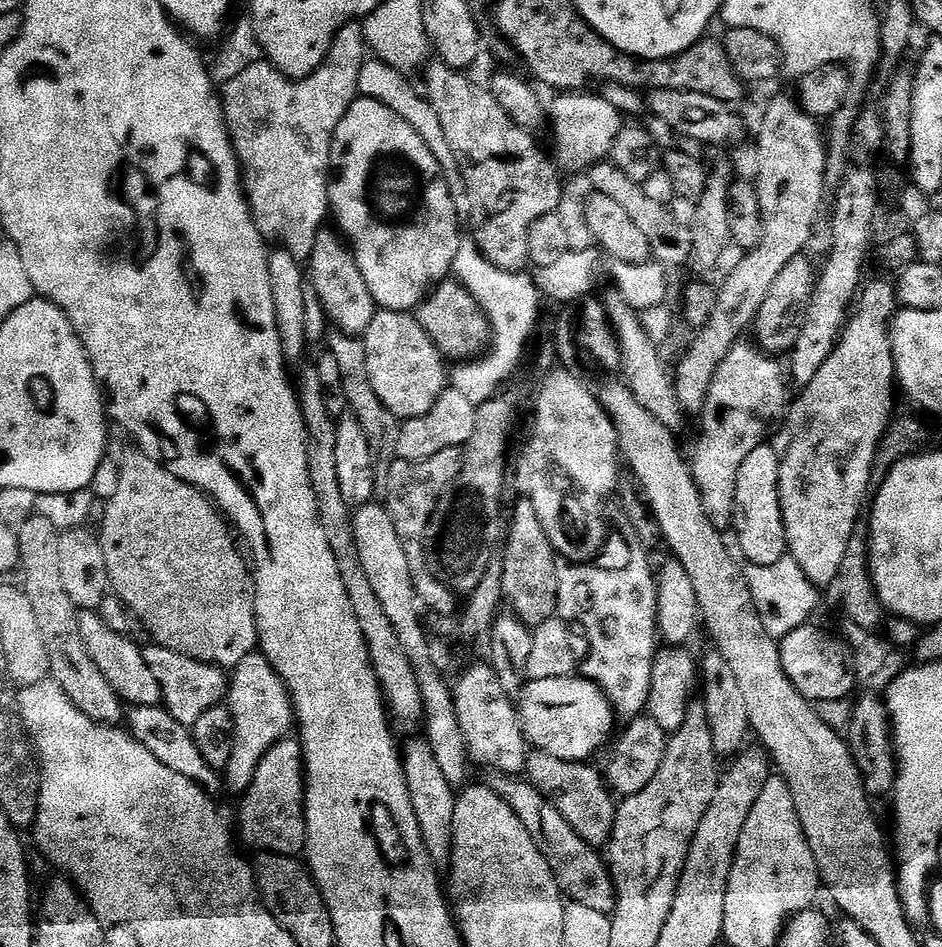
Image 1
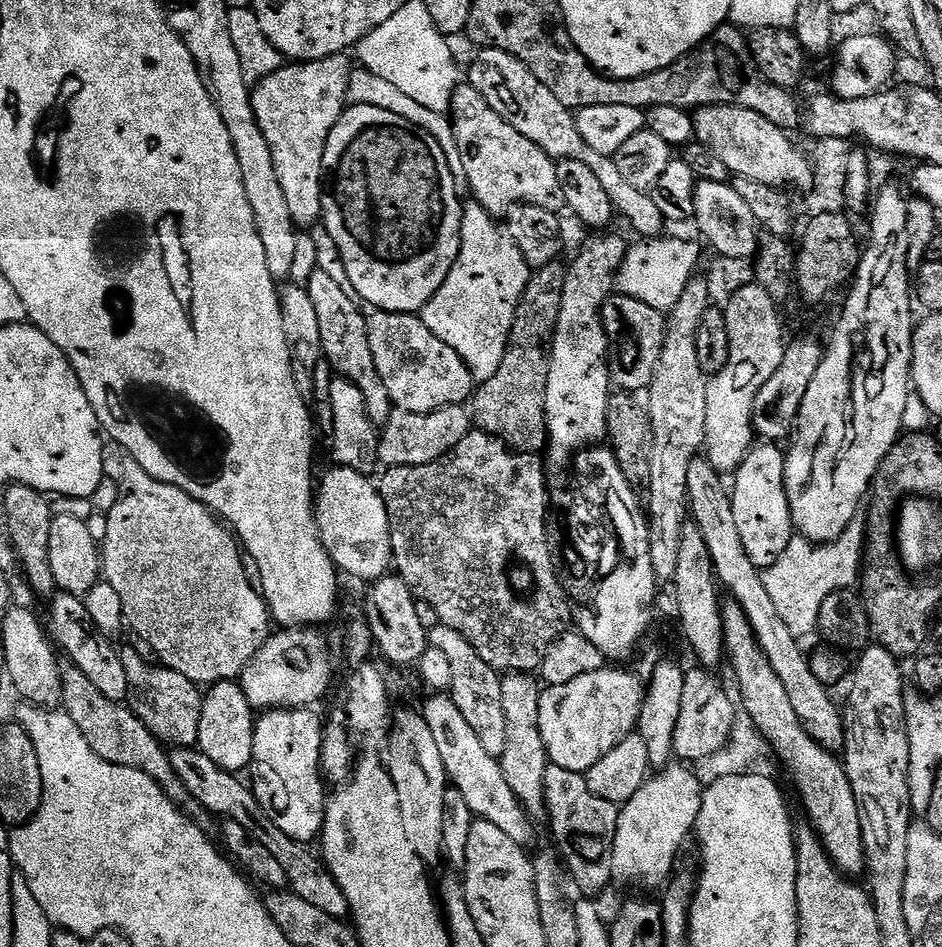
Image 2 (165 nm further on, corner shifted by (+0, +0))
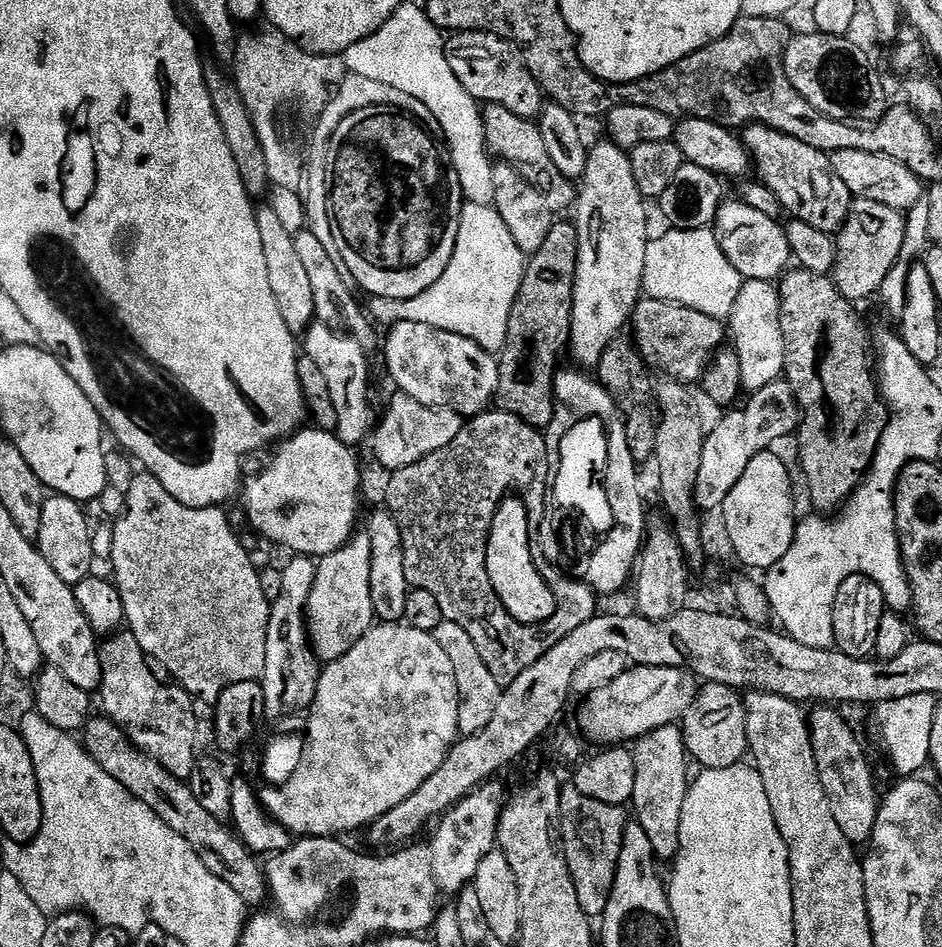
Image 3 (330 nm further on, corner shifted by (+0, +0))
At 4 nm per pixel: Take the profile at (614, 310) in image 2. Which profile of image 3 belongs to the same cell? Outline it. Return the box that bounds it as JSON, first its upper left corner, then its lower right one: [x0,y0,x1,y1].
[630,298,726,386]

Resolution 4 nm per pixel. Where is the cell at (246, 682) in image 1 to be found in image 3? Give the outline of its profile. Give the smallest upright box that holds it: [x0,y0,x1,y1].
[306,530,376,662]

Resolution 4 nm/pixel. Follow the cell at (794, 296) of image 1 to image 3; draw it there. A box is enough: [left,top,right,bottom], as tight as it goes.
[834,199,905,302]

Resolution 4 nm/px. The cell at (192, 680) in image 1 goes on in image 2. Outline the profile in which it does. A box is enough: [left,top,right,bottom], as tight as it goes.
[120,648,204,748]

